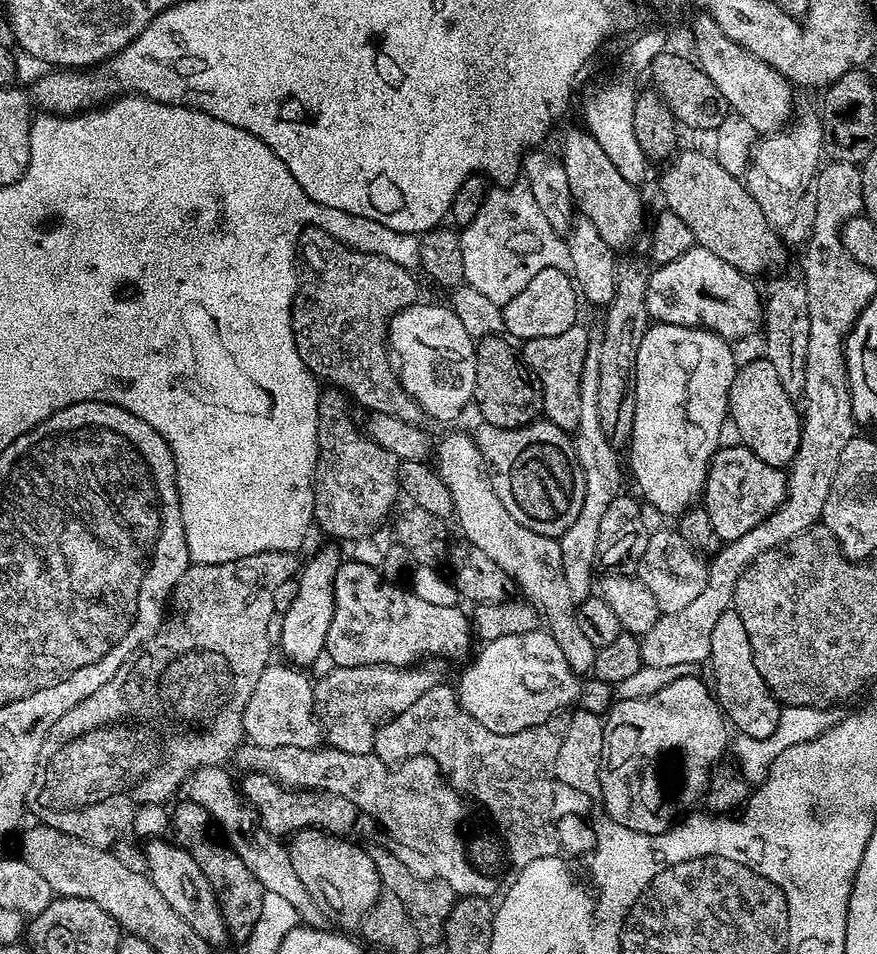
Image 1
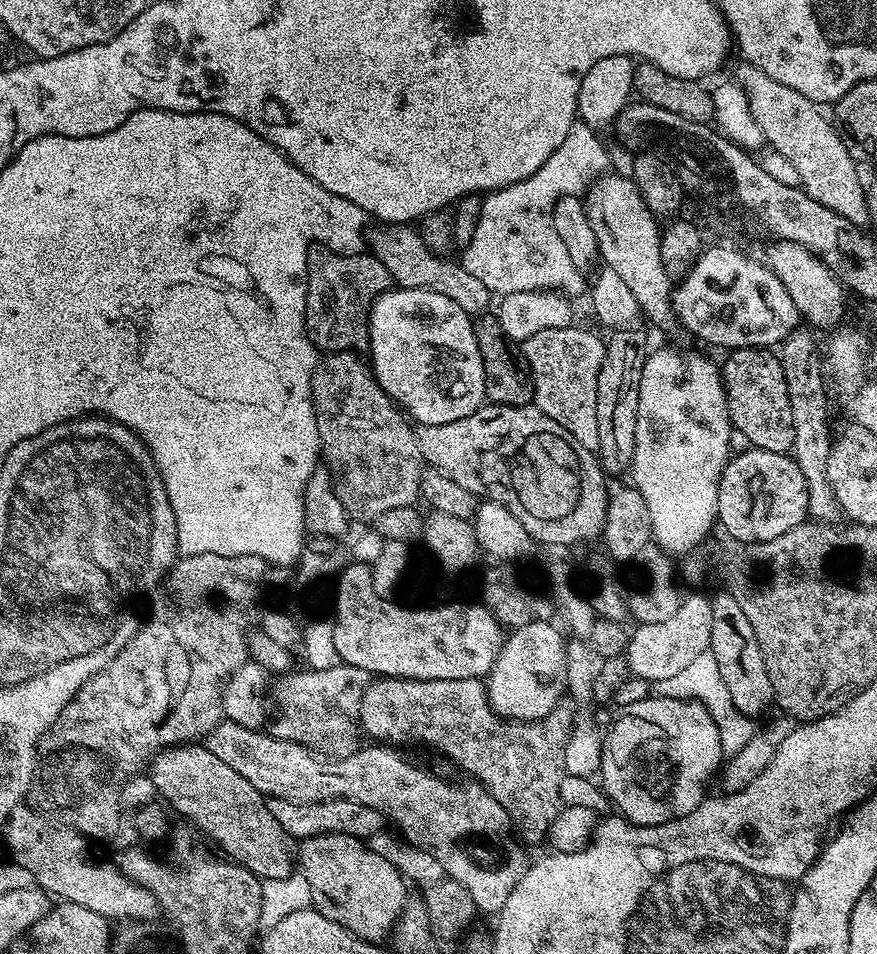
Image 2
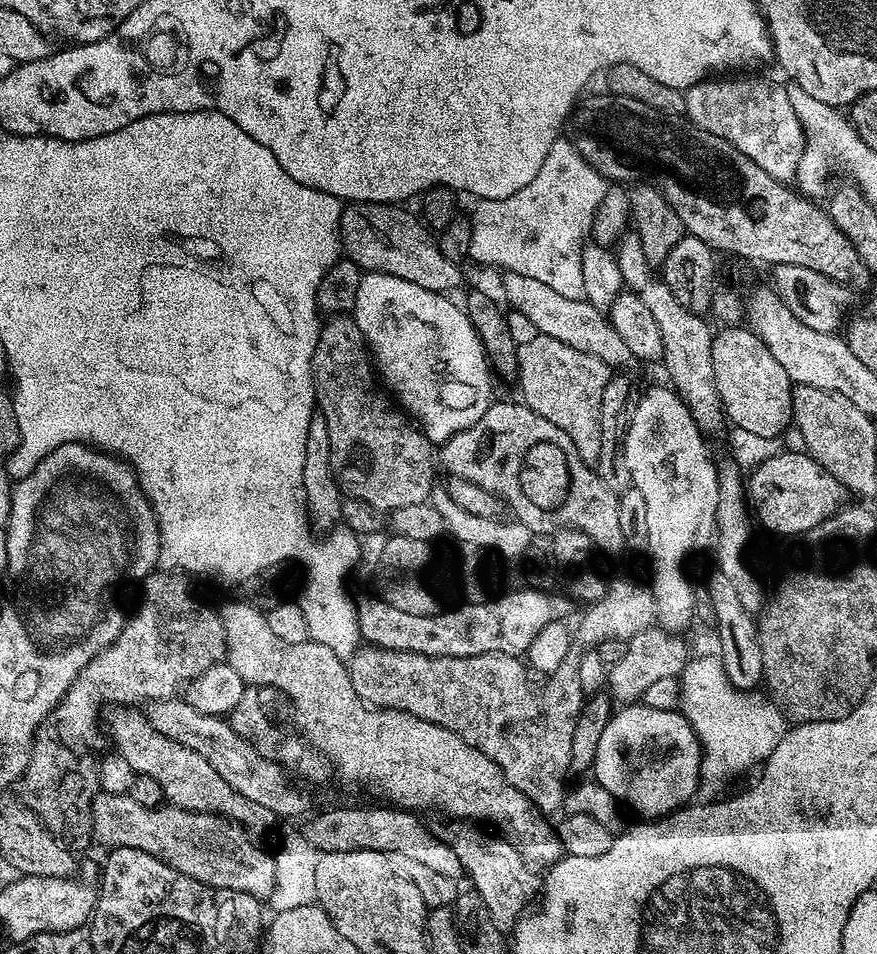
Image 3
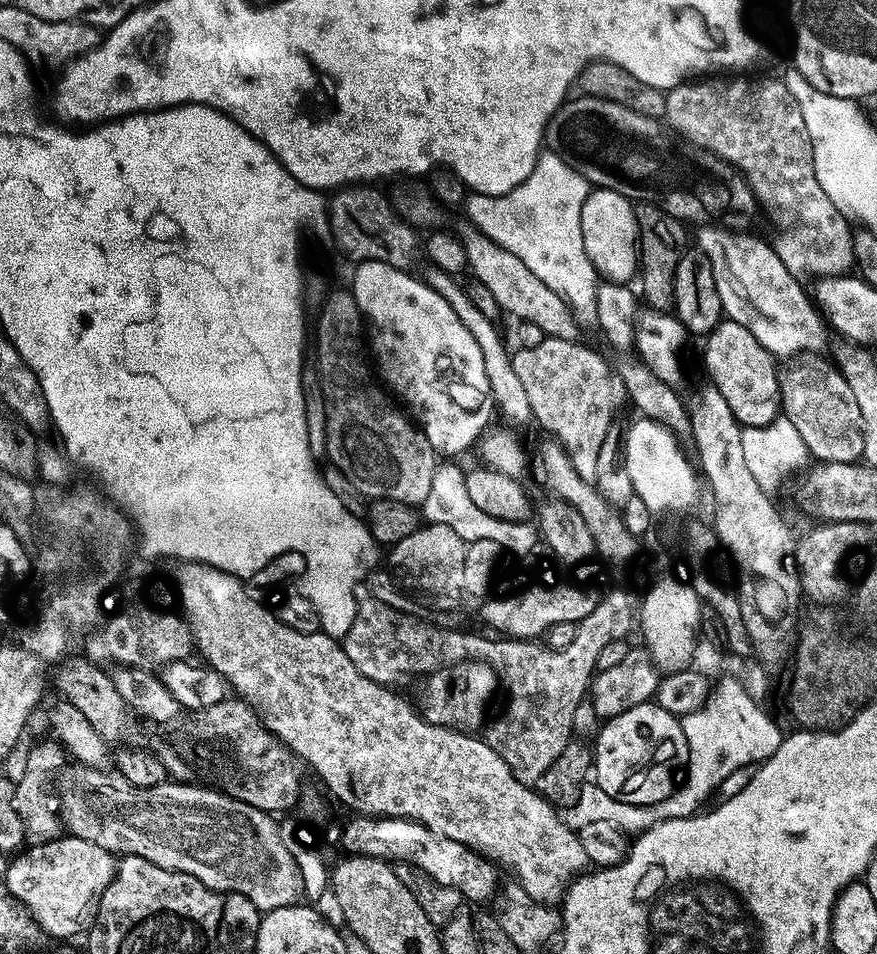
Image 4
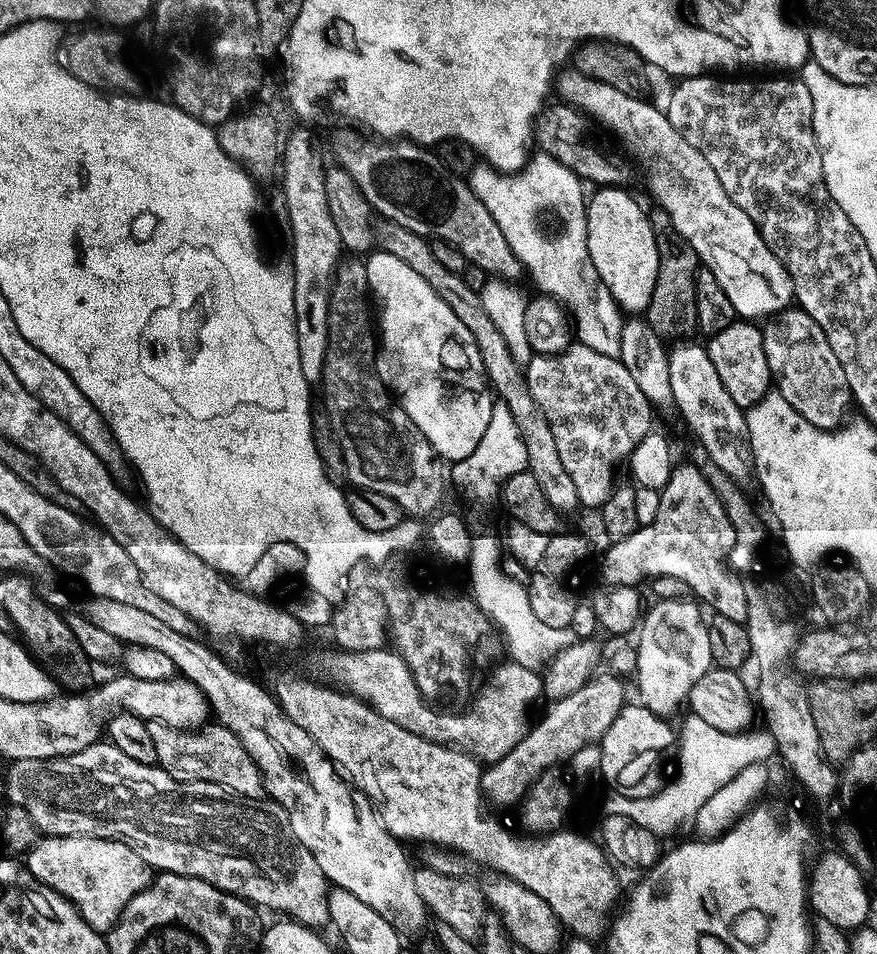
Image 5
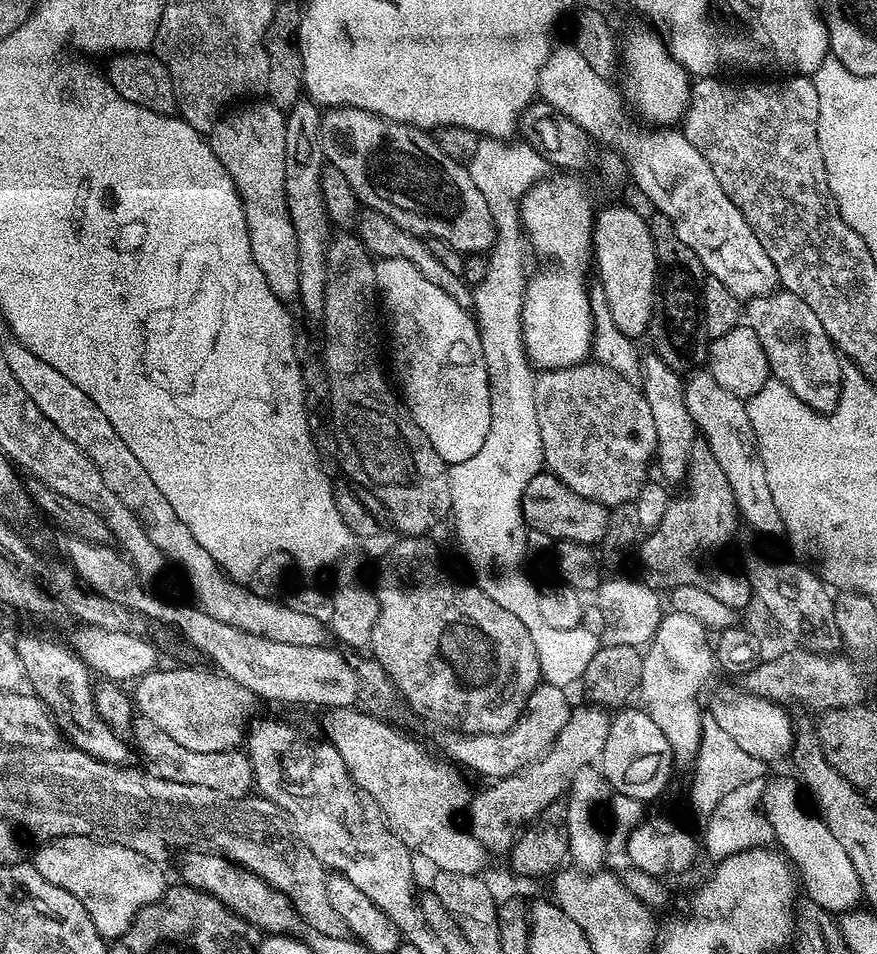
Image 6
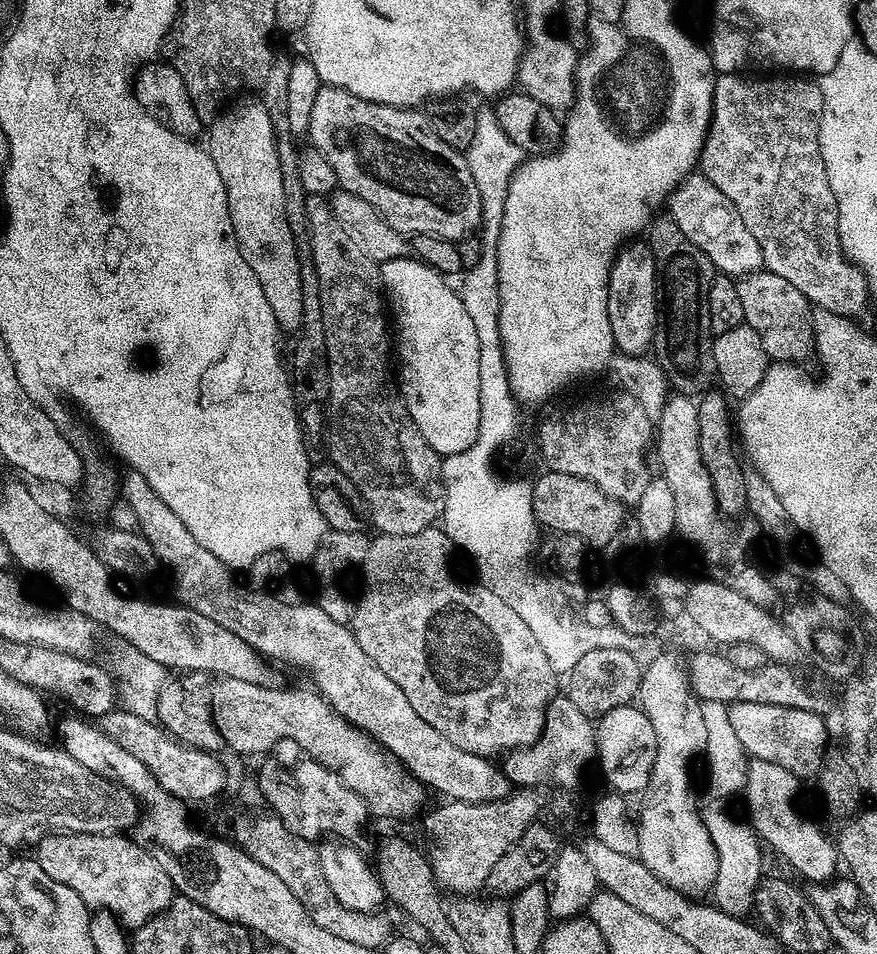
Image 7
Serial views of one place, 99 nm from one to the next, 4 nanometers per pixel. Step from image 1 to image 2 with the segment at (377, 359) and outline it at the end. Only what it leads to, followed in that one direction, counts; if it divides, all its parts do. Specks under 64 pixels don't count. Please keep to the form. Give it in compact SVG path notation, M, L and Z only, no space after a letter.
M320 246L308 258L304 325L321 353L351 352L368 347L368 315L372 304L393 287L392 275L371 254L330 252Z

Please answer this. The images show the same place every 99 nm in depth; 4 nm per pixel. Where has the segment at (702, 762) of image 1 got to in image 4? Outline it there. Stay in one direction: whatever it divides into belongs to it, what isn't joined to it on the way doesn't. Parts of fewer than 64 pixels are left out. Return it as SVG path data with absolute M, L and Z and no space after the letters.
M655 702L634 706L622 714L611 717L601 727L599 737L594 742L595 787L614 798L614 792L624 792L626 788L636 786L632 784L632 780L638 778L634 770L644 766L650 760L650 756L654 756L654 752L658 754L658 758L666 758L666 754L674 754L674 750L687 750L686 735L678 717L674 713L668 713Z

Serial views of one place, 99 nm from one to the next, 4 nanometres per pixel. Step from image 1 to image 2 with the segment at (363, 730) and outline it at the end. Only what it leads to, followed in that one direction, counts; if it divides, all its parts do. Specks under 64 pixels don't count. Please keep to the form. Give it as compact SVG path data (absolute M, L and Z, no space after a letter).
M343 662L329 669L305 671L281 675L277 679L280 681L271 685L271 699L276 699L276 721L271 721L271 735L277 740L292 740L309 752L334 760L360 751L360 699L368 689L370 673Z

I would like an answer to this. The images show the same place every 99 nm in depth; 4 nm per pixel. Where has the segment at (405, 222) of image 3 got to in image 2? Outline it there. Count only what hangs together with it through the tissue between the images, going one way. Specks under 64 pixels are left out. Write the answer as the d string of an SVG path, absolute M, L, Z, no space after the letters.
M384 224L373 227L366 244L371 255L376 256L378 262L386 266L386 270L390 270L393 285L418 290L434 290L438 294L443 294L445 298L450 298L450 302L462 306L464 313L473 318L489 311L488 288L482 286L480 279L474 278L474 274L470 274L470 270L466 270L463 263L456 261L455 264L454 261L448 260L452 258L445 258L439 252L431 252L426 242L422 242L415 227L407 224Z

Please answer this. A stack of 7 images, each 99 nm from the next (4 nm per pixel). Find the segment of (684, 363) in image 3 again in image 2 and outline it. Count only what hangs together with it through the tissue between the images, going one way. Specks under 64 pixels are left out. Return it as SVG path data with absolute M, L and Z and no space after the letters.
M605 174L589 183L583 193L582 201L590 227L594 230L594 237L597 238L597 250L603 267L614 270L614 274L618 274L618 278L622 278L622 282L626 282L630 294L634 294L634 302L638 302L643 319L648 319L654 327L661 328L664 332L677 331L676 311L672 308L674 281L669 278L666 269L662 266L662 250L660 249L662 224L648 209L646 202L642 202L638 186L629 177Z

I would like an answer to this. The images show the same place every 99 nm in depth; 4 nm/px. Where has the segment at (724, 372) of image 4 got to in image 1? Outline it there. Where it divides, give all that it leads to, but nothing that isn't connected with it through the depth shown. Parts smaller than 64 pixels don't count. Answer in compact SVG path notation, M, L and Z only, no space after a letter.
M766 358L760 360L748 360L739 365L736 370L736 377L730 386L728 395L728 415L738 426L741 445L749 448L762 462L781 470L787 469L791 465L794 454L800 445L800 426L802 423L801 413L796 413L797 401L786 390L782 390L782 381L778 378L778 373L774 371L774 366Z

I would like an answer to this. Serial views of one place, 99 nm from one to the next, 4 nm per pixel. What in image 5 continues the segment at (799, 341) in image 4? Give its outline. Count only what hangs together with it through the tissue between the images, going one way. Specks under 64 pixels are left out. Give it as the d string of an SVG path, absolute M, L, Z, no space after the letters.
M577 70L563 72L561 71L558 76L559 99L565 104L574 105L582 112L587 112L613 137L621 136L628 143L627 151L641 156L648 163L648 188L656 199L655 203L662 210L666 210L666 214L670 214L670 222L674 230L682 234L686 242L690 242L701 265L710 269L714 278L718 278L718 286L726 290L726 298L730 298L730 306L734 306L737 317L756 322L759 321L759 316L772 318L788 308L794 300L792 276L784 269L783 262L770 250L770 246L766 246L762 234L754 226L746 210L739 208L730 198L730 194L722 190L722 182L718 182L718 174L714 174L714 166L710 166L710 162L706 162L704 155L694 146L690 146L686 138L682 138L678 130L668 121L666 112L660 108L656 109L652 104L647 104L647 99L628 97L612 86L586 77Z

